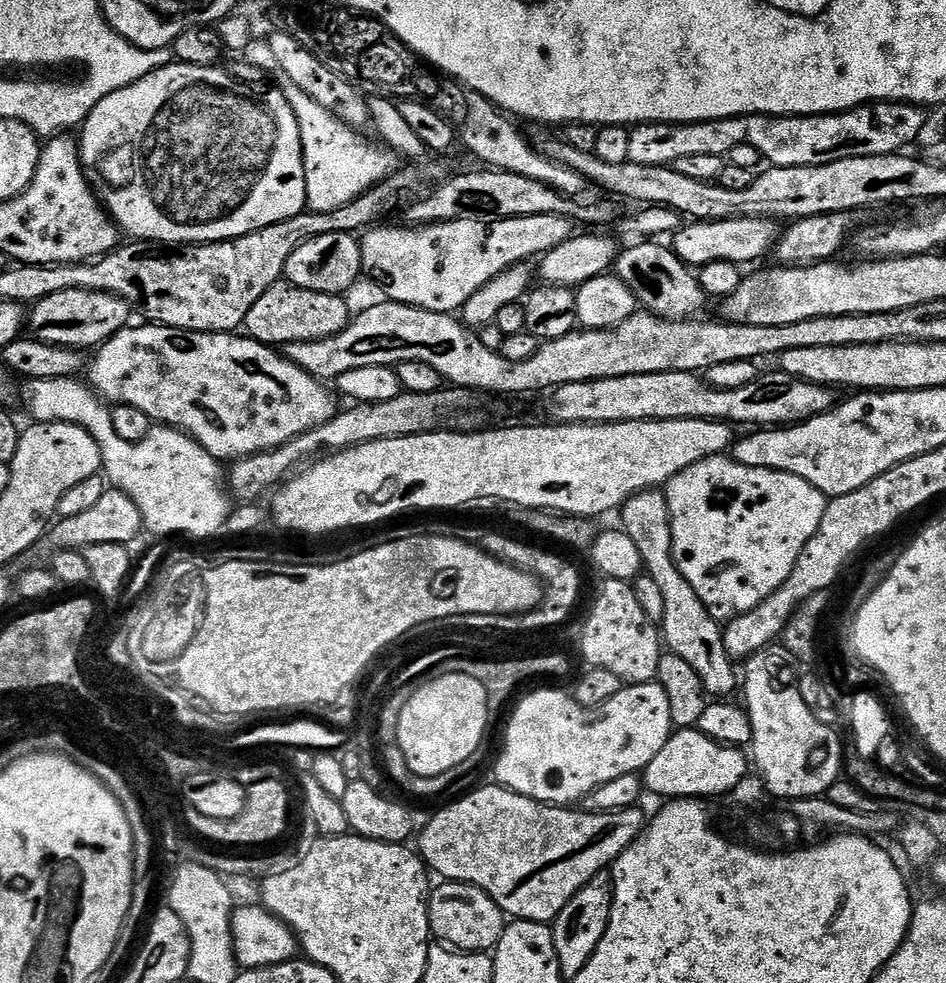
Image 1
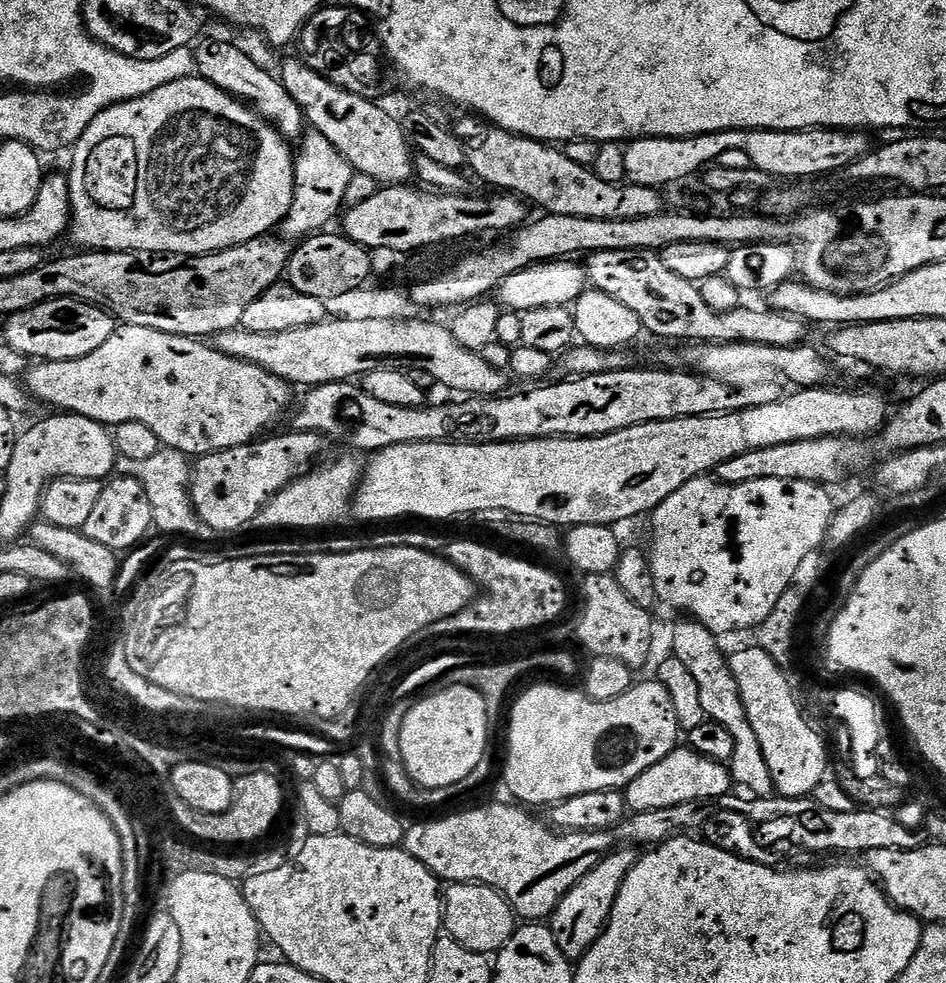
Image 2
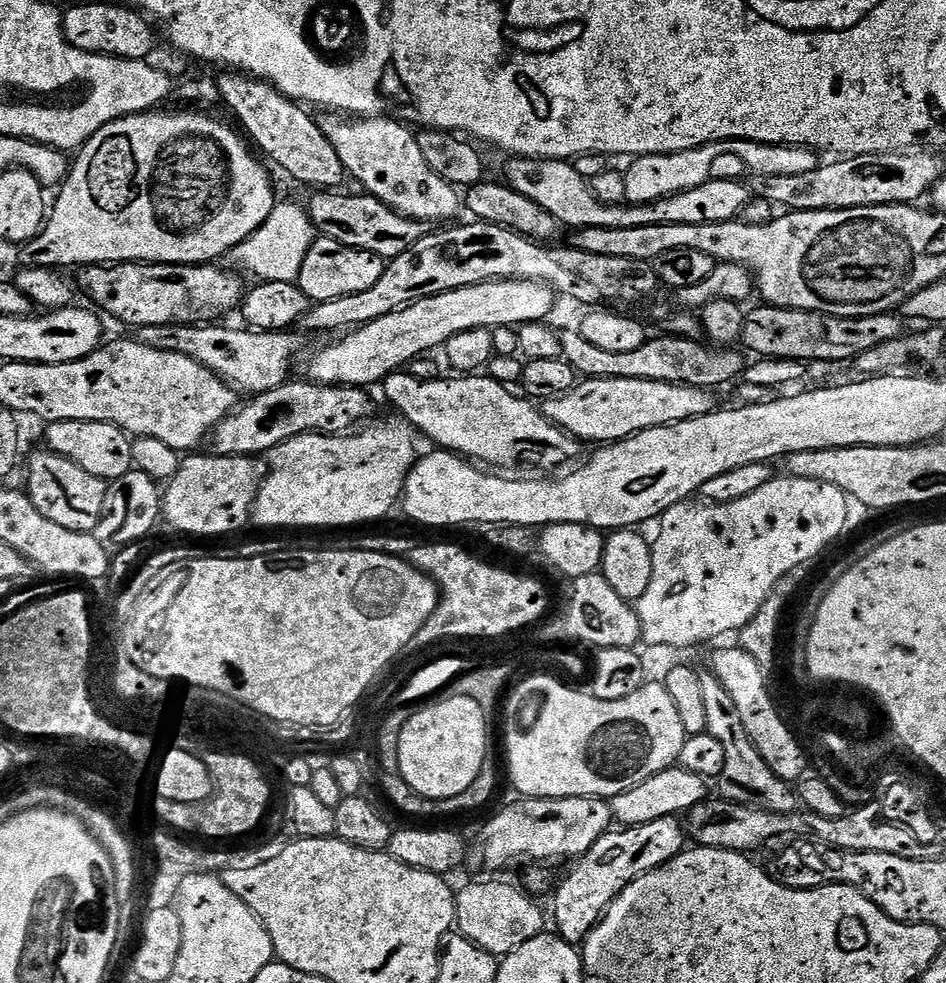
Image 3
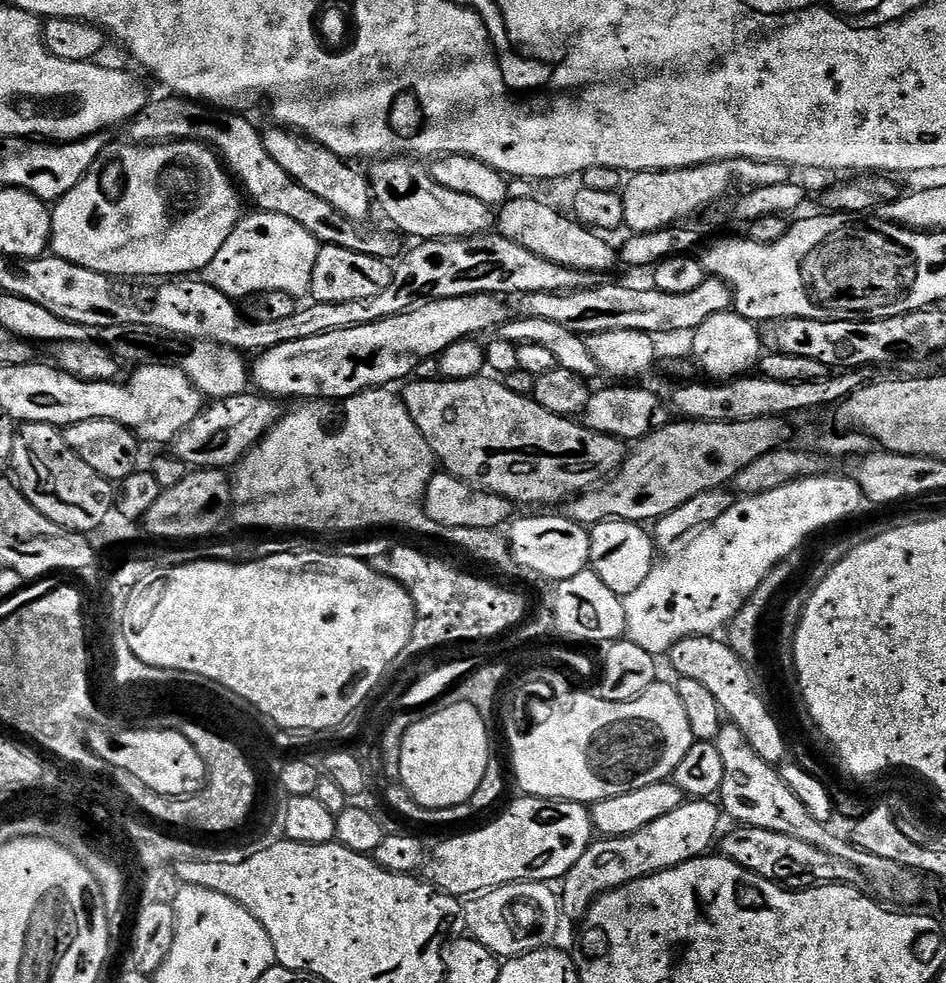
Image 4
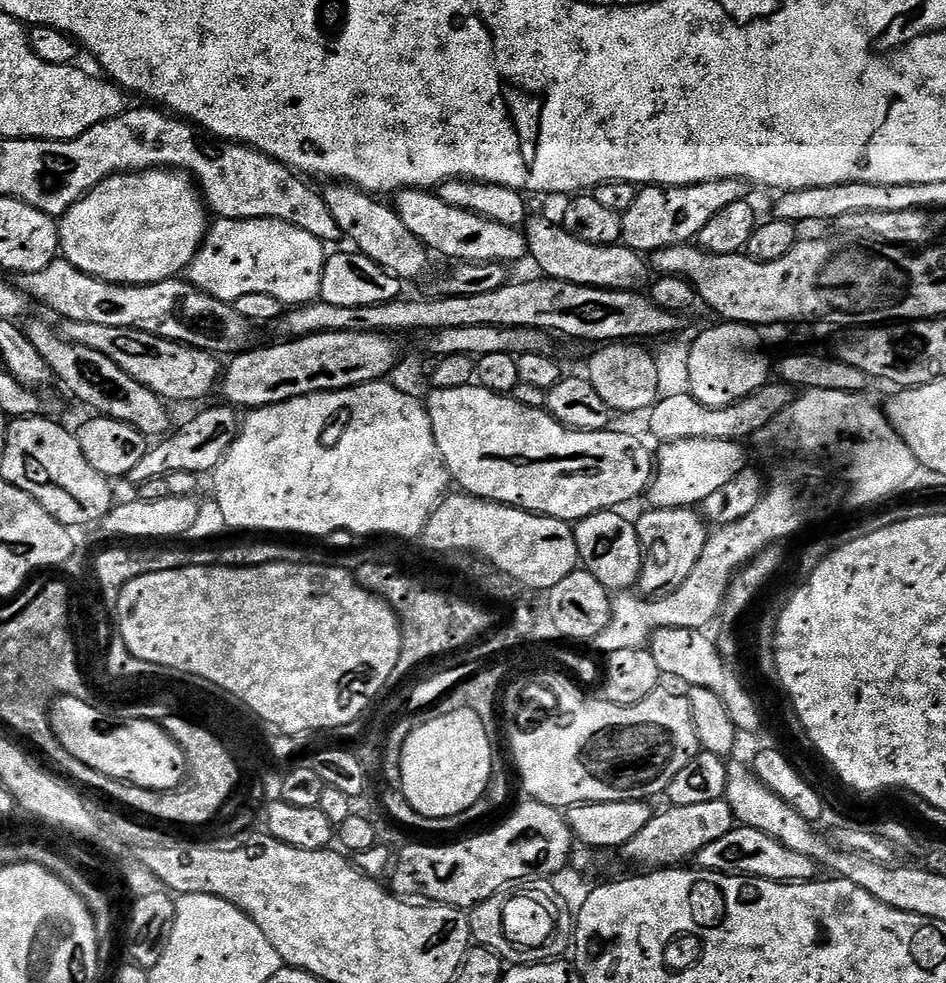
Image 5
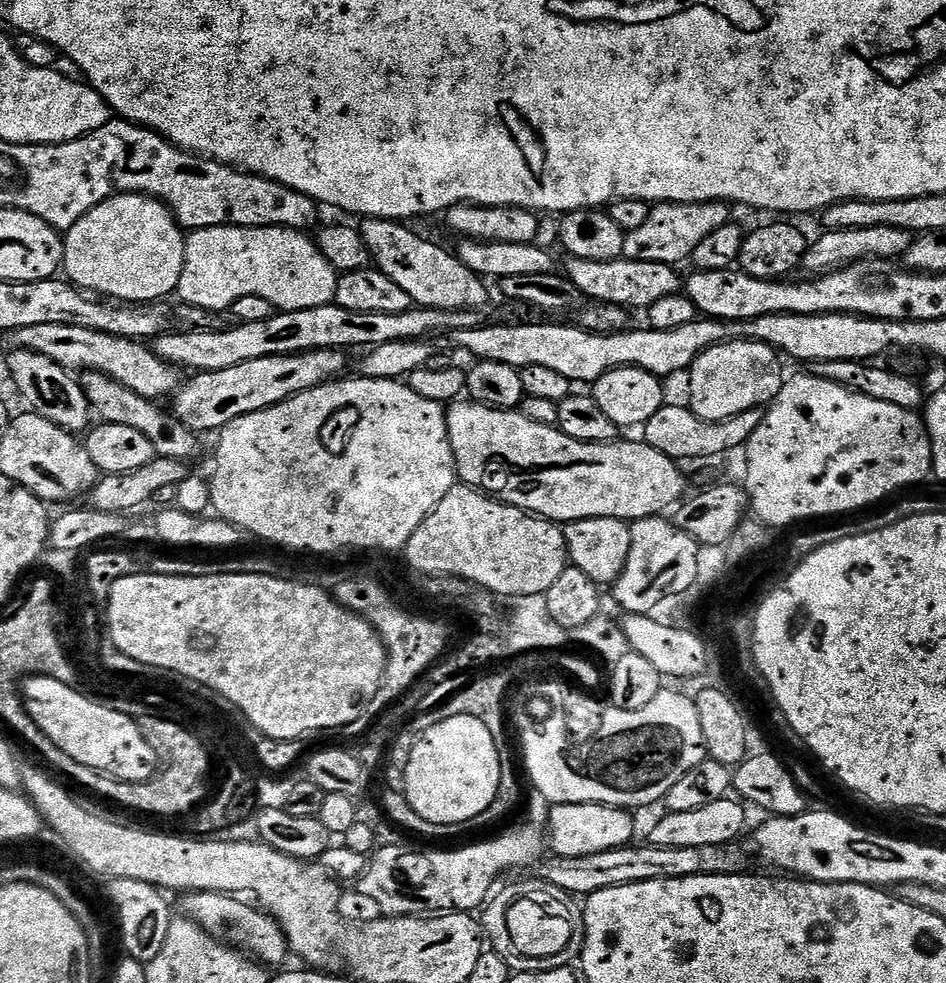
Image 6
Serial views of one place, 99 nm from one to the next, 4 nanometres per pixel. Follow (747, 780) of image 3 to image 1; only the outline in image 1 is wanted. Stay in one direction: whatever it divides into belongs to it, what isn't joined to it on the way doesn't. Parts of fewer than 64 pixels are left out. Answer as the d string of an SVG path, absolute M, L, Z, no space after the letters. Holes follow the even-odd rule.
M660 490L639 492L619 509L619 516L624 523L621 524L622 531L628 535L630 542L634 542L634 546L638 546L643 571L654 578L662 599L666 602L666 614L662 614L662 622L658 625L663 647L671 655L684 659L696 671L698 678L702 678L702 686L709 697L731 697L731 692L738 688L738 668L724 645L721 621L712 617L702 598L694 594L694 586L690 586L690 582L682 578L682 572L674 562L667 495Z

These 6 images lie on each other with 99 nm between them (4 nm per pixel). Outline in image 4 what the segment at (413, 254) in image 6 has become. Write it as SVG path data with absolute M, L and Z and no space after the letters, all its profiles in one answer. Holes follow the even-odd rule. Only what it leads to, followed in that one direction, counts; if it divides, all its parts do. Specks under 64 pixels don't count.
M272 126L269 132L263 133L266 150L270 150L270 158L290 174L310 194L318 194L318 198L330 202L338 214L342 214L347 220L364 222L364 219L374 212L374 197L370 191L370 180L367 175L355 172L353 165L345 160L343 156L335 156L330 150L322 145L316 144L307 136L299 135L287 128Z

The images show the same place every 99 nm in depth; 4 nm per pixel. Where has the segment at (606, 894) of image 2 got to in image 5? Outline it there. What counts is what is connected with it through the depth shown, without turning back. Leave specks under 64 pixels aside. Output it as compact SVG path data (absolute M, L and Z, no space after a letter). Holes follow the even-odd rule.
M725 799L701 802L698 806L668 806L665 809L665 812L657 811L650 822L646 822L646 827L623 846L622 855L641 864L641 869L659 870L683 865L695 858L702 846L730 834L730 830L737 827L734 810Z

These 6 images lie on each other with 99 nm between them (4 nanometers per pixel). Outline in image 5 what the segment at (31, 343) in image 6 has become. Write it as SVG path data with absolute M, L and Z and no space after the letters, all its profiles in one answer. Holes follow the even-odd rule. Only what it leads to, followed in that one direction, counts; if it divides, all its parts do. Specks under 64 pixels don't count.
M73 320L67 321L63 326L65 328L62 328L62 334L67 340L73 340L75 344L90 346L92 350L98 350L98 354L106 354L106 358L110 358L110 362L118 362L118 366L122 366L122 370L126 370L126 374L130 374L130 378L134 378L138 382L142 382L142 386L154 390L154 394L158 394L165 402L200 400L203 396L210 395L215 388L217 391L218 385L221 383L221 357L201 348L195 348L189 344L179 344L154 334L146 334L137 328L98 326L94 322L74 322Z

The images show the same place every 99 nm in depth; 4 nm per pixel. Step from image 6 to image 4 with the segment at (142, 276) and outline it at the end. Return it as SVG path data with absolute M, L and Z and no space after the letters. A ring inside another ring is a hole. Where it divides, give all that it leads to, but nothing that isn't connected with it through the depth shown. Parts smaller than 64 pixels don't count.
M173 140L167 144L150 144L147 146L135 142L123 143L109 143L94 162L94 166L90 166L90 170L82 178L82 182L78 182L78 186L74 186L74 190L70 190L70 194L66 194L62 199L55 201L54 207L51 209L51 255L61 256L66 262L86 266L86 270L101 272L109 278L117 278L116 276L184 278L189 274L199 273L210 262L210 258L214 258L214 254L218 254L218 250L222 250L226 238L230 238L234 226L242 219L242 211L240 212L241 189L234 183L228 169L224 166L223 160L216 155L213 149L209 148L207 144L200 143L199 140Z

